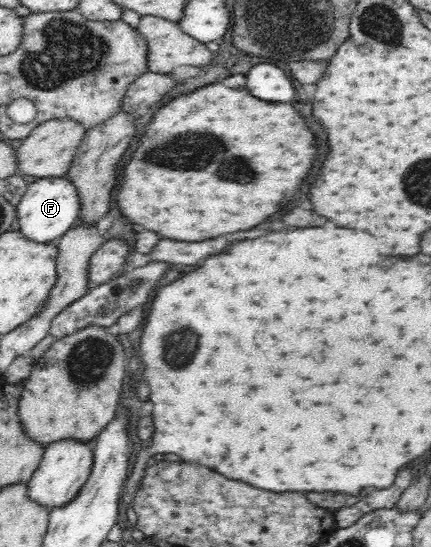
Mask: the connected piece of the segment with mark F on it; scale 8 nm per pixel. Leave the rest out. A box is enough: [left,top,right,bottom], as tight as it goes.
[16,176,81,242]

